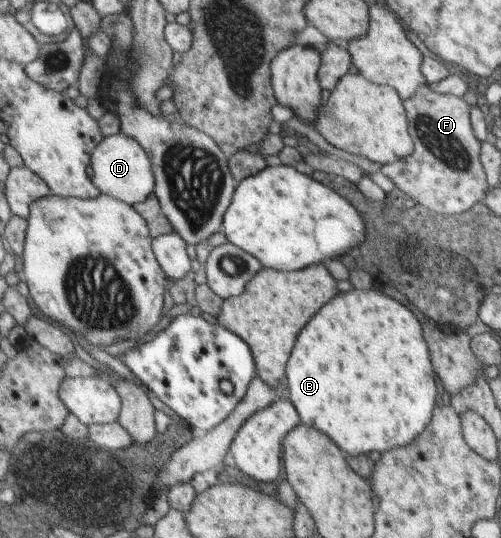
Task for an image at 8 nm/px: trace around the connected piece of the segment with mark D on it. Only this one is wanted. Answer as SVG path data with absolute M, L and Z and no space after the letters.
M113 134L102 139L91 154L90 173L92 184L105 194L133 206L144 202L154 190L154 173L152 165L146 152L136 140L124 136L124 134Z

